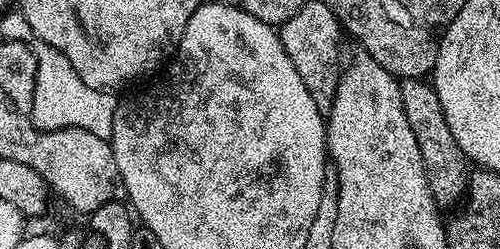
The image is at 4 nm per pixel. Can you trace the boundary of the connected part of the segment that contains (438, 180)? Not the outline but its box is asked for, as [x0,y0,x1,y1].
[399,79,469,211]

